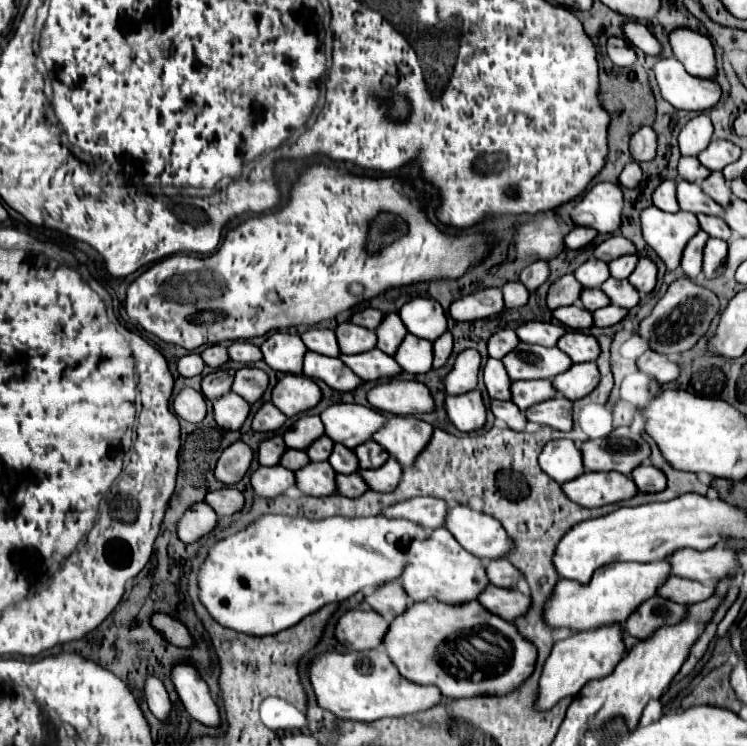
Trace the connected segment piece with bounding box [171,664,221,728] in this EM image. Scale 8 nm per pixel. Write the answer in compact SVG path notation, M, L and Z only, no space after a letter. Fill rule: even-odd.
M179 664L173 668L171 678L189 716L209 728L219 728L221 726L219 708L211 698L209 686L205 684L205 680L201 680L199 672L193 666Z

